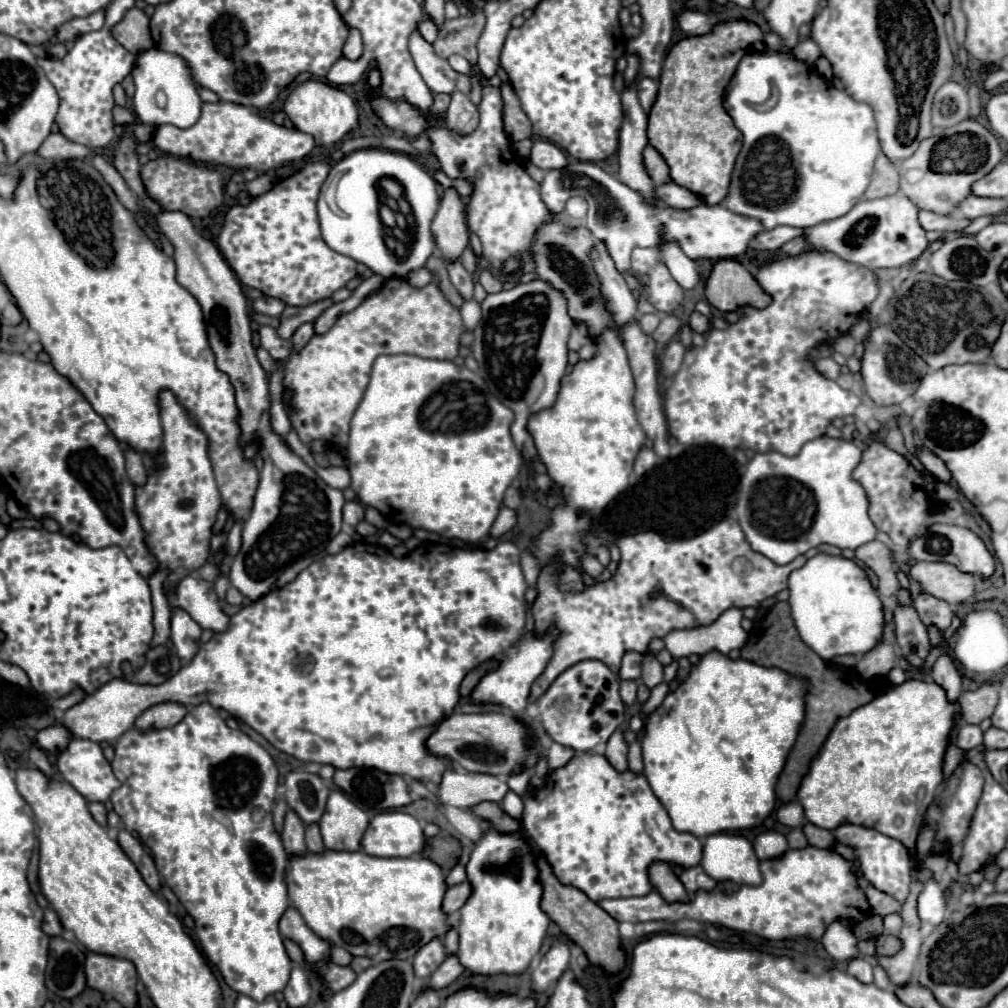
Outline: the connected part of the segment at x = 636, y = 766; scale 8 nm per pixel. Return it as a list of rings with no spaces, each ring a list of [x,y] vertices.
[[[625,730],[625,740],[629,747],[628,751],[628,769],[640,773],[643,771],[643,758],[641,746],[639,746],[639,740],[637,740],[637,734],[631,732],[631,730]]]

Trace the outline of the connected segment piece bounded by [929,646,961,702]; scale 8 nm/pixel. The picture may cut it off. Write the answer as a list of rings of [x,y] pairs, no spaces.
[[[949,646],[943,648],[941,656],[937,658],[937,662],[933,664],[933,670],[931,670],[931,680],[937,682],[939,686],[945,688],[947,696],[951,702],[955,702],[961,694],[961,674],[953,662],[953,658],[949,656]]]

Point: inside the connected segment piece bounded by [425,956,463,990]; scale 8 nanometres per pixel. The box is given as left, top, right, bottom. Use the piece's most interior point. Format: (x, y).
(450, 970)

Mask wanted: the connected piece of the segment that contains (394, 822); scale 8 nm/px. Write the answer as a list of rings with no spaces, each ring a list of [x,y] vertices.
[[[381,812],[373,816],[365,836],[363,852],[379,858],[409,858],[427,844],[423,826],[405,812]]]

